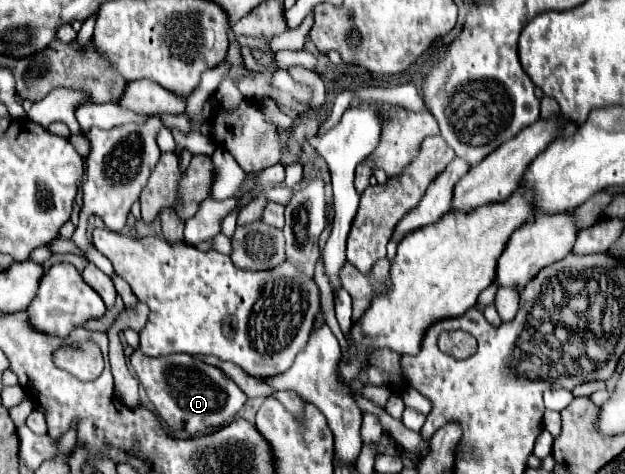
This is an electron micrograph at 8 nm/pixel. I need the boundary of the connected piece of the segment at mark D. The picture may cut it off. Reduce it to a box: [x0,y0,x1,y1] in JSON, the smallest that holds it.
[130,350,246,434]

